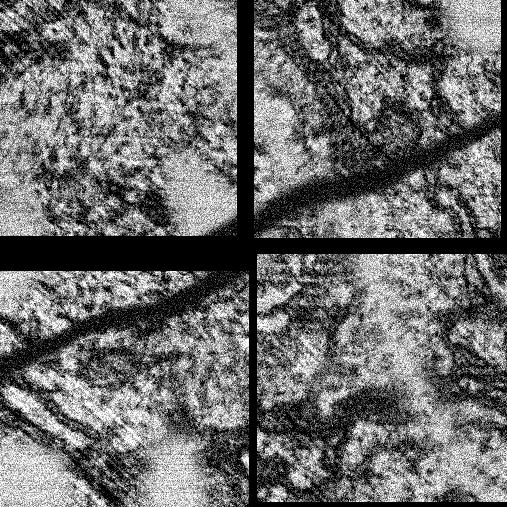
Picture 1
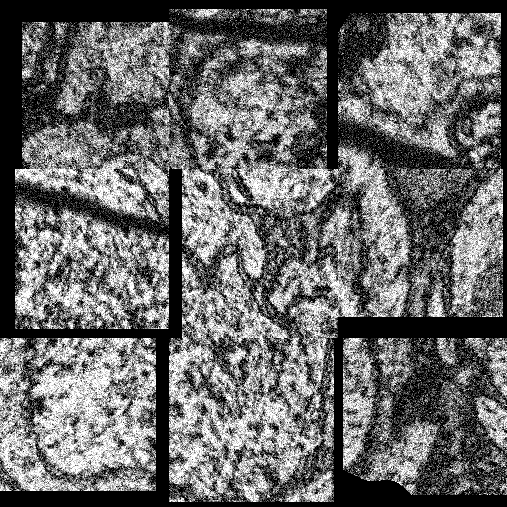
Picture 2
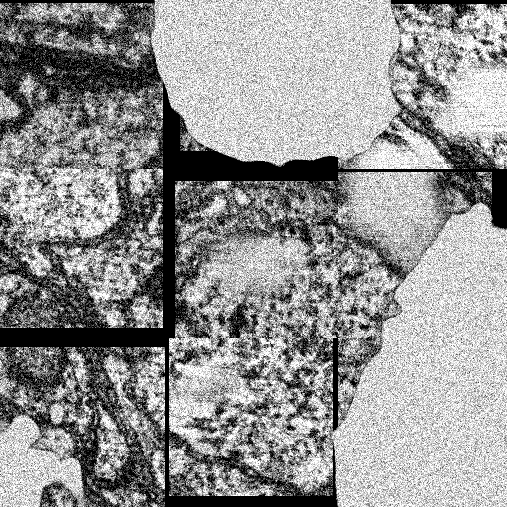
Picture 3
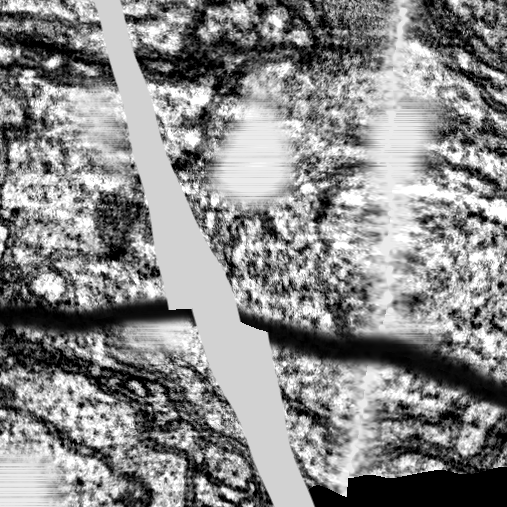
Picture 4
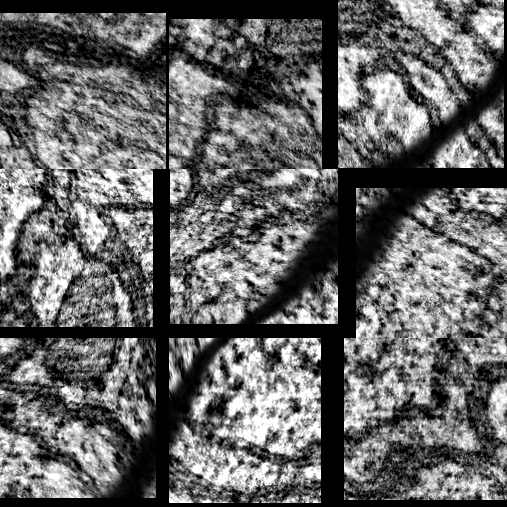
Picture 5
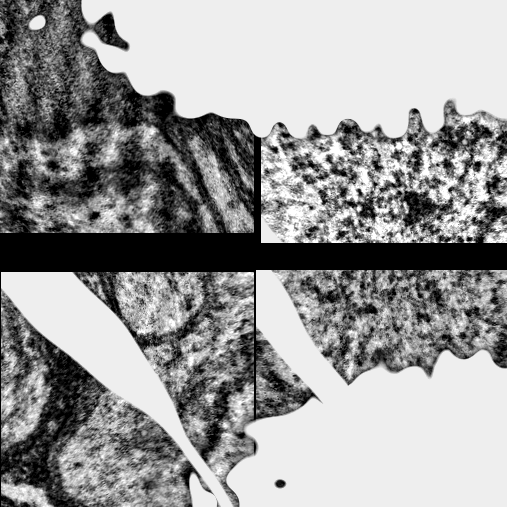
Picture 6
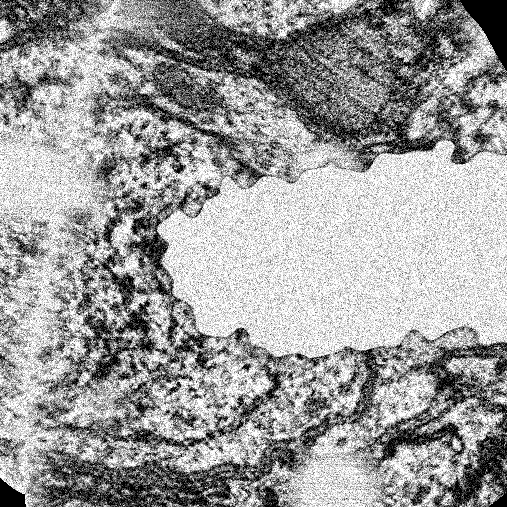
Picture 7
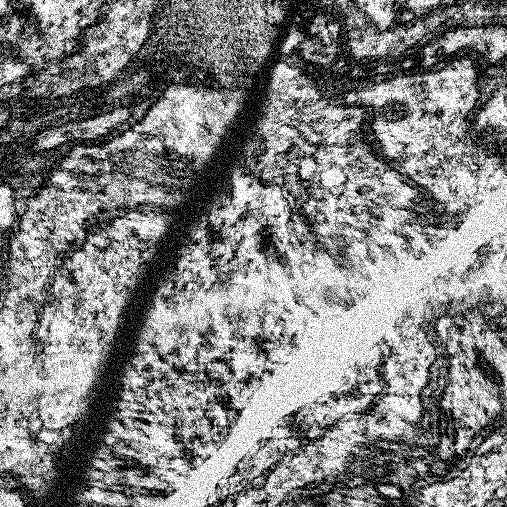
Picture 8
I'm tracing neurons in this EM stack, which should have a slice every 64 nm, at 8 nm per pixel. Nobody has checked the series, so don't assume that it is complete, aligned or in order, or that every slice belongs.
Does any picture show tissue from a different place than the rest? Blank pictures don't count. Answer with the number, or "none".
none

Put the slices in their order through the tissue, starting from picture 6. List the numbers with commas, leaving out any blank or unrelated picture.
6, 7, 8, 2, 4, 1, 3, 5

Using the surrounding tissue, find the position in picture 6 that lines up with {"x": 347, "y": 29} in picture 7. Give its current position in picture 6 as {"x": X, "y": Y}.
{"x": 25, "y": 109}

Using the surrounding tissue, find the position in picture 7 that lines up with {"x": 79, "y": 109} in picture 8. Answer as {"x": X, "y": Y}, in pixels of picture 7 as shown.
{"x": 187, "y": 29}

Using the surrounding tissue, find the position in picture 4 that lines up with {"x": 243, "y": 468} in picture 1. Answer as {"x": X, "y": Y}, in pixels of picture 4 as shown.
{"x": 309, "y": 31}

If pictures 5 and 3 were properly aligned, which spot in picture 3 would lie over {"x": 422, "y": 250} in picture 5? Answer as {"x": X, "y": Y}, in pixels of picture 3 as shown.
{"x": 382, "y": 304}

